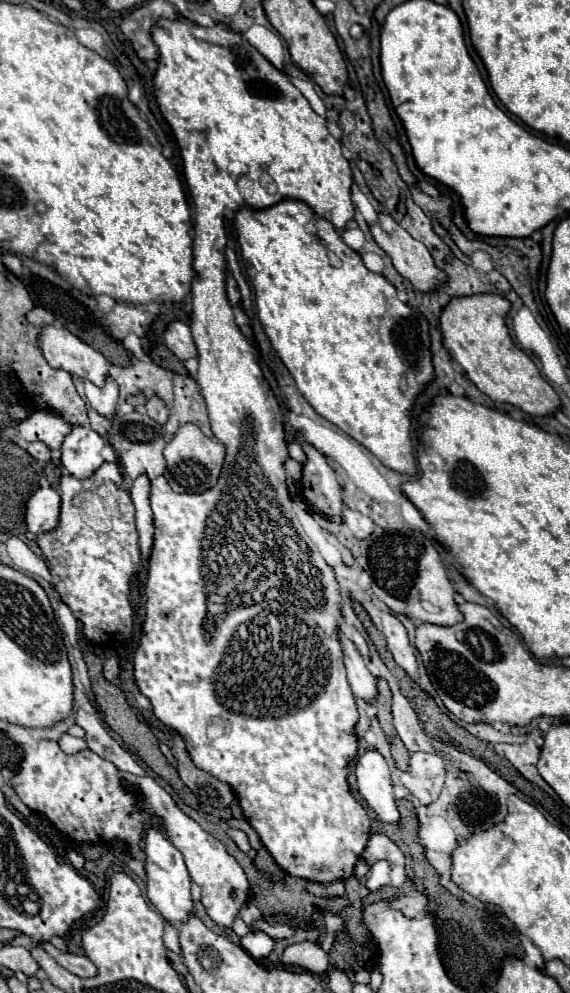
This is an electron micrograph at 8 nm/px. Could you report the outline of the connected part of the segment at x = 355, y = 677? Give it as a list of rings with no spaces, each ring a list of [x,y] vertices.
[[[339,633],[339,637],[341,637],[341,643],[343,643],[343,651],[345,651],[347,679],[349,679],[349,685],[353,689],[353,695],[371,703],[377,697],[377,679],[365,667],[363,657],[355,649],[353,641],[345,639],[345,635],[341,635],[341,633]]]

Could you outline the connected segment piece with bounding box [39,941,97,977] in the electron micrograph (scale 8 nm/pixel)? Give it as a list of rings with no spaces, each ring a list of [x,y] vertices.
[[[41,941],[39,947],[43,947],[43,949],[49,947],[51,957],[53,957],[61,967],[65,967],[67,971],[71,971],[71,973],[75,973],[75,975],[79,975],[79,977],[95,977],[95,975],[97,975],[97,967],[95,967],[87,957],[83,957],[83,955],[63,953],[63,951],[55,949],[49,941]]]

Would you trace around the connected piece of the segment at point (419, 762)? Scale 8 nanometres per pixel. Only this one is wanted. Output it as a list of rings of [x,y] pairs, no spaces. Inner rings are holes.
[[[413,753],[409,771],[401,773],[401,783],[423,805],[437,801],[445,783],[445,759],[437,753]]]

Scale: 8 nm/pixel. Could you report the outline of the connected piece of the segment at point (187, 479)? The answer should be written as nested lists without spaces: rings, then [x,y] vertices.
[[[185,423],[183,427],[179,427],[175,437],[165,445],[163,453],[165,453],[165,461],[167,461],[167,469],[165,469],[163,477],[169,481],[173,491],[177,491],[177,493],[203,493],[203,491],[217,485],[217,479],[219,479],[219,473],[223,467],[225,445],[203,435],[197,425]]]

